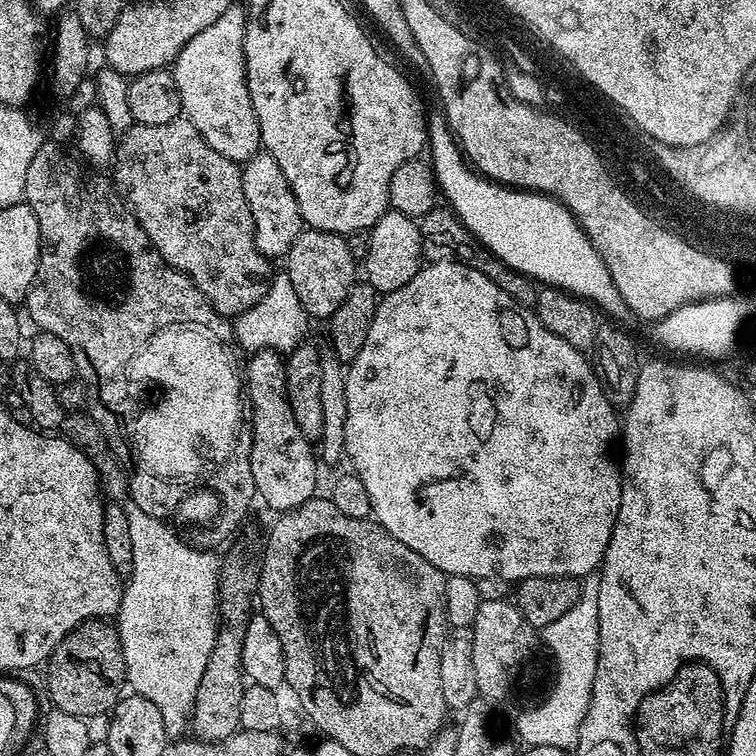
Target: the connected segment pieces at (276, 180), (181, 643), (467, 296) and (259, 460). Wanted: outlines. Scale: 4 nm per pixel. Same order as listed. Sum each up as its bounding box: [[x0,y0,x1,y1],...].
[[240,150,306,258],[114,498,222,738],[344,260,622,582],[246,350,318,514]]

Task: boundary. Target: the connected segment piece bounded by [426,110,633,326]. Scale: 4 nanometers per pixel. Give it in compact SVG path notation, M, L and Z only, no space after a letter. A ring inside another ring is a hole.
M436 110L433 116L431 113L426 127L430 163L443 199L445 196L449 200L445 201L461 222L499 260L532 277L533 281L562 288L591 302L601 313L609 312L617 325L627 325L627 320L633 319L630 306L626 306L622 294L618 294L618 286L614 286L604 260L563 204L543 194L501 186L473 171L466 163L443 111Z

